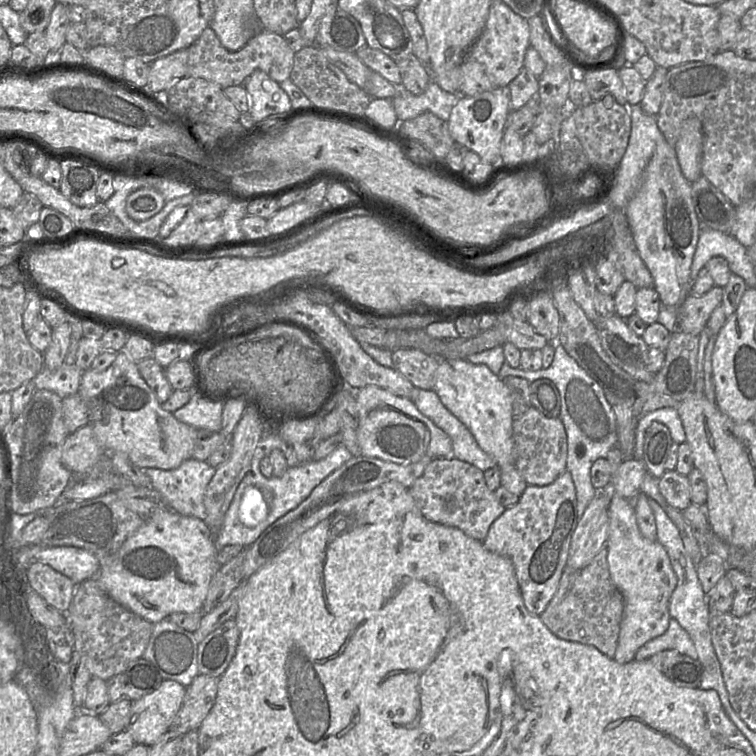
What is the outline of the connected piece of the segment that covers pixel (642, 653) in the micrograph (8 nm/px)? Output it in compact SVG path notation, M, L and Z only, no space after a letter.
M670 618L669 626L662 635L648 641L638 649L634 660L647 660L658 652L670 649L693 659L698 658L694 643L689 634L673 618Z

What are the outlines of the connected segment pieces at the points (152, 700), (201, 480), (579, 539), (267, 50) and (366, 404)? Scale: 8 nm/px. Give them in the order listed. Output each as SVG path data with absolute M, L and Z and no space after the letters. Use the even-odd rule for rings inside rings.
M163 680L159 687L131 702L126 731L135 744L151 746L165 734L179 711L186 687L174 680Z
M190 458L176 469L142 469L149 477L151 487L160 493L168 508L204 521L204 494L216 468L206 461Z
M597 491L573 532L567 567L575 570L584 568L606 545L609 528L608 504L605 496L598 496Z
M210 26L205 28L199 38L187 49L189 52L188 76L204 78L218 84L223 89L243 85L257 69L264 71L276 82L283 82L289 79L295 55L283 36L265 30L251 38L240 50L230 51L222 45Z
M365 386L355 389L355 400L360 455L398 464L415 463L424 457L436 459L452 455L451 438L424 416L410 399L396 396L383 388Z

